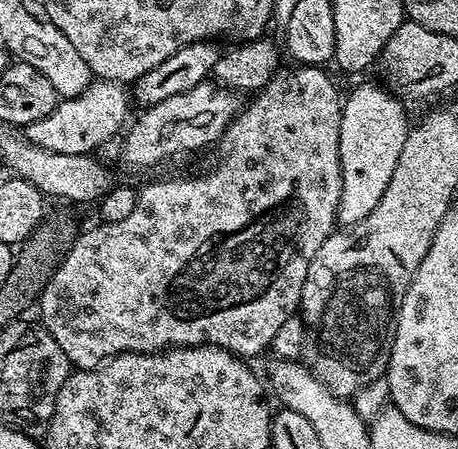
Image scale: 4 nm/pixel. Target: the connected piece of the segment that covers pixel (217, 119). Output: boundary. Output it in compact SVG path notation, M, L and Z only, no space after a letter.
M210 80L202 81L189 91L181 91L181 95L172 95L170 99L161 99L161 103L146 106L143 114L135 122L130 122L131 130L129 125L123 137L122 164L132 165L135 169L147 169L178 153L191 153L206 145L214 146L231 120L239 114L240 108L241 97L238 92Z

